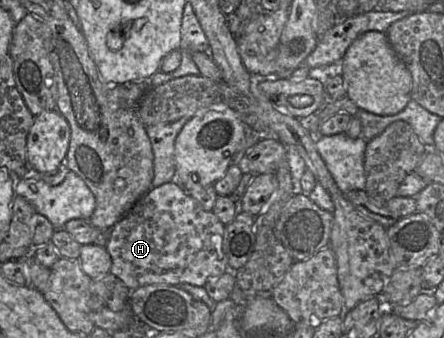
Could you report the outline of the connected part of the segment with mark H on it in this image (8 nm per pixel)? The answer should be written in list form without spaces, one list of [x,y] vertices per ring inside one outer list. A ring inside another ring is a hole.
[[[171,181],[157,187],[151,187],[151,189],[137,201],[131,210],[112,227],[111,237],[106,246],[112,259],[110,272],[122,280],[131,291],[138,287],[151,284],[177,285],[180,283],[189,283],[194,286],[202,287],[208,280],[222,275],[229,269],[228,259],[223,251],[224,232],[225,225],[218,217],[212,211],[205,211],[200,204],[182,188],[178,181]]]

